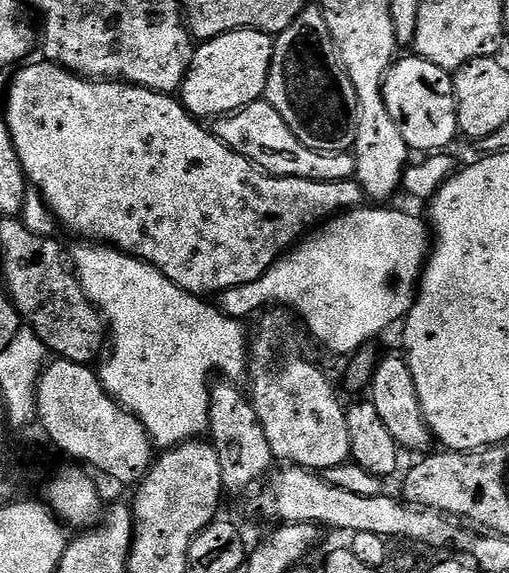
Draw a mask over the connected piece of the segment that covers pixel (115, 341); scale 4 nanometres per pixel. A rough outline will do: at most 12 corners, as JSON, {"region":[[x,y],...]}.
{"region":[[111,246],[73,256],[103,389],[156,449],[209,429],[244,325]]}

